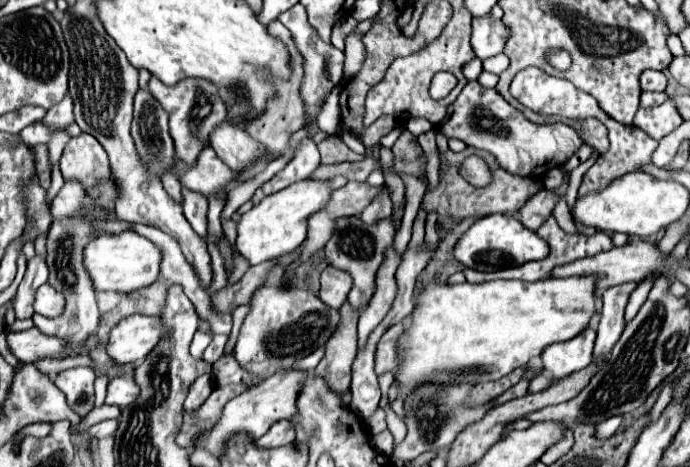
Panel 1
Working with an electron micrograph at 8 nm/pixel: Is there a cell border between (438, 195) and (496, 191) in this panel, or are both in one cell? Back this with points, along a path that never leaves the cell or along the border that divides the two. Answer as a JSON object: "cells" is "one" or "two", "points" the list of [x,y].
{"cells":"one","points":[[466,200]]}

